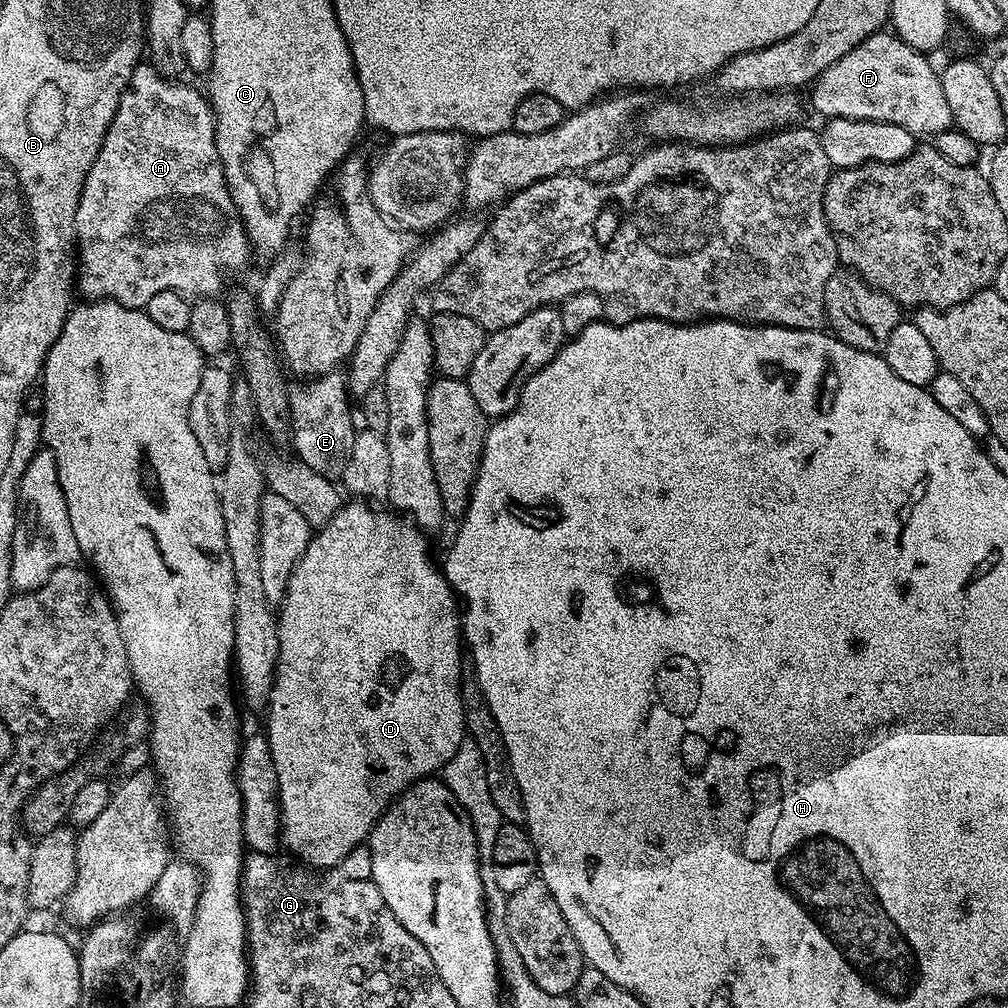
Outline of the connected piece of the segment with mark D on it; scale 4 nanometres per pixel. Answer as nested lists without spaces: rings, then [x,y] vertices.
[[[352,498],[341,503],[339,510],[334,514],[334,518],[330,518],[330,522],[326,522],[324,527],[319,529],[313,535],[312,541],[306,546],[306,550],[302,554],[302,558],[294,566],[294,570],[288,579],[288,585],[284,591],[284,601],[278,605],[278,642],[280,643],[280,653],[278,654],[278,662],[276,663],[276,681],[272,687],[272,694],[268,697],[268,707],[266,709],[266,717],[268,716],[268,729],[266,735],[268,745],[270,746],[270,754],[274,758],[274,770],[278,770],[278,782],[276,788],[280,791],[280,823],[282,825],[282,844],[286,849],[289,848],[293,852],[297,861],[303,862],[307,867],[317,870],[332,870],[342,862],[342,858],[346,858],[346,854],[350,854],[350,850],[354,846],[365,843],[368,835],[372,833],[373,826],[376,821],[389,811],[390,805],[401,794],[407,792],[411,784],[415,784],[417,780],[423,780],[431,777],[433,774],[439,773],[446,762],[450,762],[450,758],[454,758],[454,750],[458,750],[458,746],[466,738],[466,729],[464,727],[464,699],[460,693],[462,687],[462,675],[460,676],[460,648],[462,652],[462,604],[458,599],[457,593],[453,592],[452,585],[445,578],[443,571],[432,561],[432,556],[428,553],[428,540],[423,531],[417,528],[415,524],[409,522],[403,515],[397,514],[395,511],[375,512],[371,508],[371,503],[365,502],[360,498]]]

